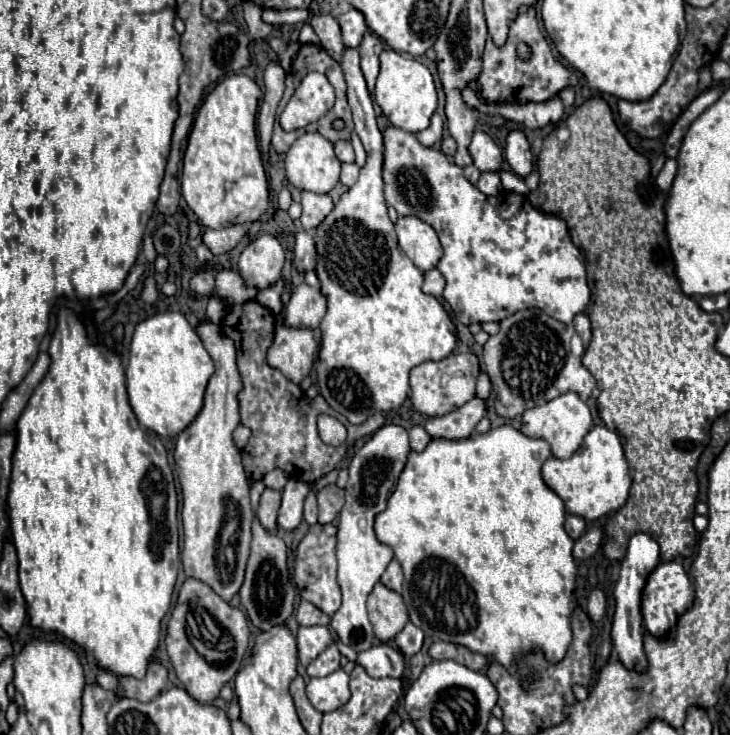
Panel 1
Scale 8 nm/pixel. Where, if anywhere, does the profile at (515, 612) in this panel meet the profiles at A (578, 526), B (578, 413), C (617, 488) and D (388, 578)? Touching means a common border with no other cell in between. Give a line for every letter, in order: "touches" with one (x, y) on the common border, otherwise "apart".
A: touches (565, 529)
B: touches (538, 437)
C: touches (552, 488)
D: touches (402, 572)

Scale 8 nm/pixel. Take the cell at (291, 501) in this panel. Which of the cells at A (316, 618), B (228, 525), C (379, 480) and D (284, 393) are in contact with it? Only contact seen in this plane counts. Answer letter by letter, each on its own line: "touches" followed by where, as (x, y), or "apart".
A: apart
B: apart
C: apart
D: touches (299, 479)

